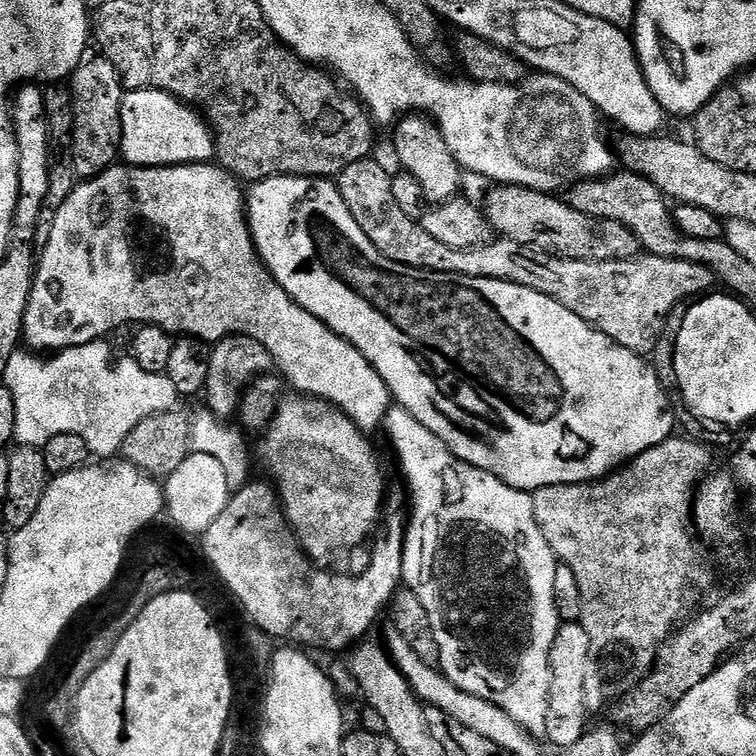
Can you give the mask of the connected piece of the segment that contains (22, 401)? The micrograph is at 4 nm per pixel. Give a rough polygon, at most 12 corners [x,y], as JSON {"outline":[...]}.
{"outline":[[104,340],[47,358],[17,350],[2,382],[15,439],[78,434],[115,457],[178,403]]}

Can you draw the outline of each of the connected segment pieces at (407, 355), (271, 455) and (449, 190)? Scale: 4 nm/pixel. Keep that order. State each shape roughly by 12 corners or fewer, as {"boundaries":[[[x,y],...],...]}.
{"boundaries":[[[331,179],[256,253],[459,460],[529,494],[673,435],[554,298],[390,262]],[[319,398],[254,444],[313,561],[381,527],[371,439]],[[397,121],[403,171],[429,205],[453,199],[462,169],[435,121]]]}

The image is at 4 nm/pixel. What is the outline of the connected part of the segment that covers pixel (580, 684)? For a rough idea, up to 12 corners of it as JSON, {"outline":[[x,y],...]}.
{"outline":[[564,622],[550,640],[543,739],[557,750],[590,728],[590,637]]}

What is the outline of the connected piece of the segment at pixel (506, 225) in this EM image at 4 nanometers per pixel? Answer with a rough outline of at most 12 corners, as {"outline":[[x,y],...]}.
{"outline":[[513,184],[482,201],[497,237],[563,260],[642,252],[622,222]]}

